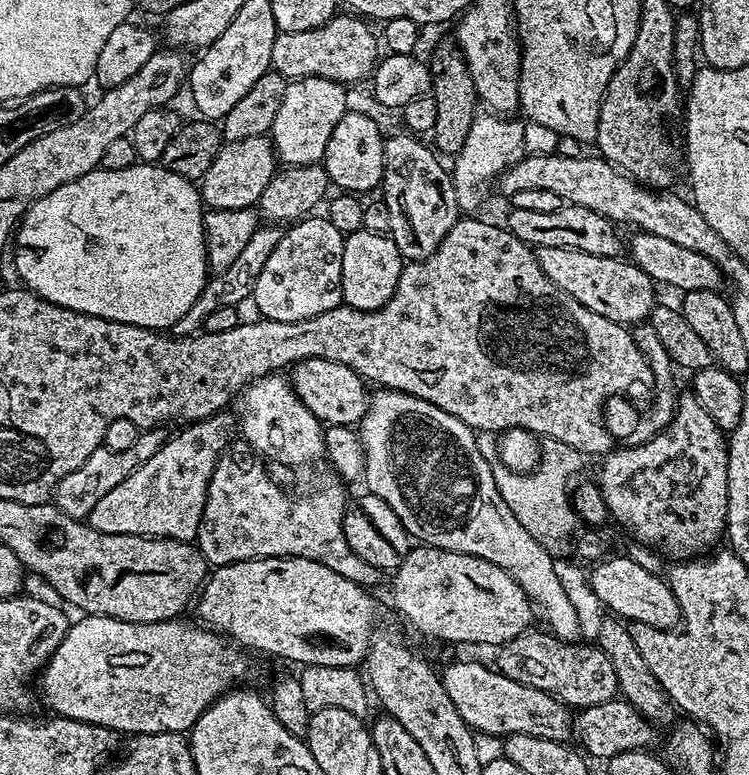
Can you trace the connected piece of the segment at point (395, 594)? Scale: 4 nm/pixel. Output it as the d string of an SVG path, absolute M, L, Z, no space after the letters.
M427 546L413 547L392 580L392 604L424 636L449 640L452 644L493 644L499 646L524 635L533 627L534 605L528 595L500 566L470 554Z

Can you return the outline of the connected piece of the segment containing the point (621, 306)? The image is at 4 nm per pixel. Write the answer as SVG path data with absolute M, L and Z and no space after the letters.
M562 246L538 248L535 253L538 266L550 278L550 282L554 282L558 290L566 290L570 298L582 302L586 310L594 310L594 314L602 314L602 318L610 318L610 322L625 326L633 326L639 320L647 321L651 317L658 300L657 289L654 281L631 259L582 254L582 250L570 250Z

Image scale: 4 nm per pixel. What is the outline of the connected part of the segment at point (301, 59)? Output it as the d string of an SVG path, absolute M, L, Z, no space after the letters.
M337 14L314 30L297 32L277 31L274 46L270 49L271 71L282 74L285 80L305 80L311 76L333 80L353 86L359 80L367 81L377 63L378 36L372 33L373 25L356 14Z

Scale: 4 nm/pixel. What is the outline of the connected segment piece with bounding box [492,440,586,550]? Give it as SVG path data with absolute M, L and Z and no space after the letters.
M544 440L540 449L540 461L531 472L511 472L504 464L493 467L494 482L502 502L510 506L514 518L522 522L524 529L549 550L569 547L570 541L577 535L578 517L572 507L573 493L568 492L568 483L572 475L586 463L585 457L570 446L557 440Z

